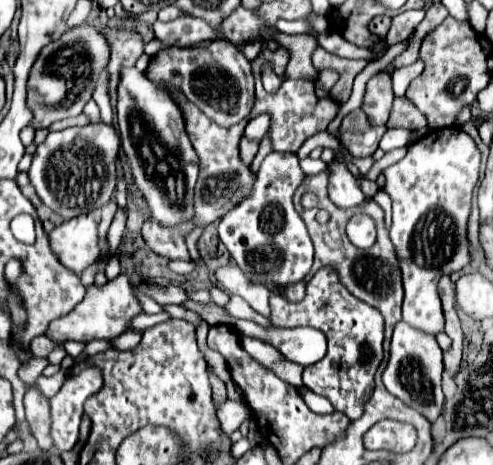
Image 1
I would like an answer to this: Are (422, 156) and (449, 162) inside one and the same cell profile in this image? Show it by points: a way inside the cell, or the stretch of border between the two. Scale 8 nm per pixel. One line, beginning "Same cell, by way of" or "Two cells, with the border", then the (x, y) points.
Same cell, by way of (435, 160)

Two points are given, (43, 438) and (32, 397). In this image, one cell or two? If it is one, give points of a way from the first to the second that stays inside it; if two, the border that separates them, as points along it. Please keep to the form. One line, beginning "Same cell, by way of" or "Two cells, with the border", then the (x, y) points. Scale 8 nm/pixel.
Same cell, by way of (40, 418)

